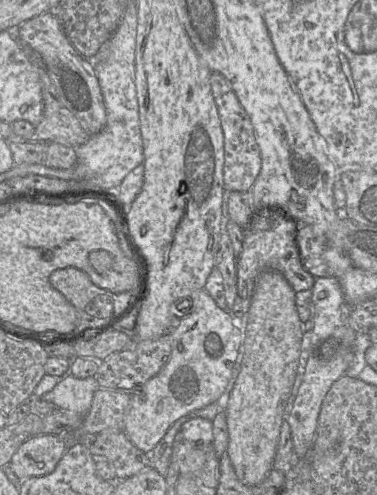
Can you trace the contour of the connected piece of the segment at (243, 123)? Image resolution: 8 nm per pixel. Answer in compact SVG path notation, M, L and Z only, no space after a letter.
M211 72L210 86L224 136L223 189L226 193L250 191L262 166L253 125L231 85L221 74Z

